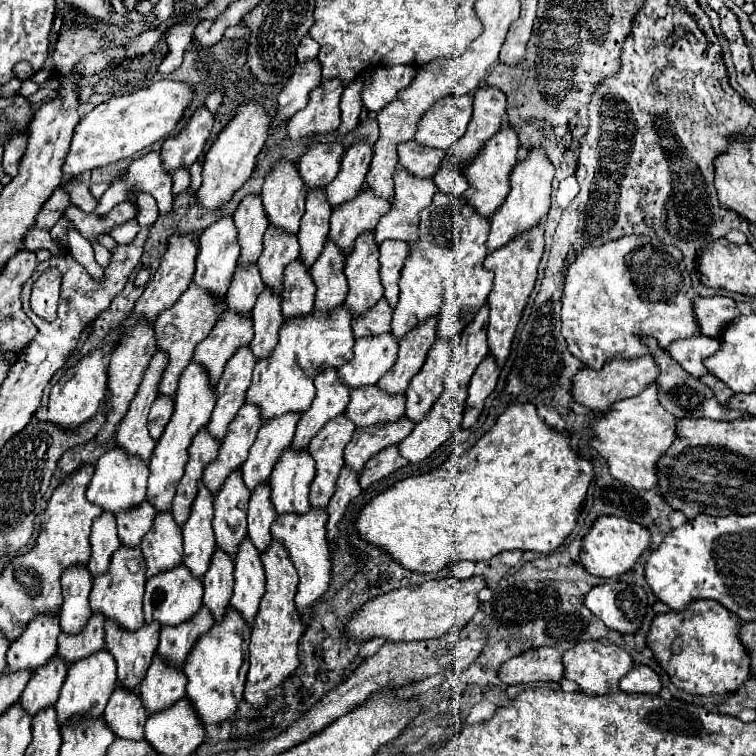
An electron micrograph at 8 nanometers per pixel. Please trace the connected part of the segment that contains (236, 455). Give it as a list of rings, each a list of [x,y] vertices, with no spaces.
[[[243,404],[243,408],[229,424],[225,438],[221,440],[217,458],[211,464],[207,464],[203,472],[203,482],[213,494],[219,492],[225,476],[229,476],[235,468],[239,468],[245,462],[247,452],[255,442],[255,436],[261,424],[263,424],[263,418],[259,408],[255,404]]]

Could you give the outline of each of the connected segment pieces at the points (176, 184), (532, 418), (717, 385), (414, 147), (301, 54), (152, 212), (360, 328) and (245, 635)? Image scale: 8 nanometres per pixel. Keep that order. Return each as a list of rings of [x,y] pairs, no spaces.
[[[177,168],[173,174],[173,194],[177,194],[177,192],[183,192],[187,186],[189,186],[189,182],[191,182],[191,176],[189,176],[189,170],[187,168]]]
[[[511,404],[495,422],[495,426],[483,434],[475,446],[471,446],[469,450],[461,452],[461,456],[453,454],[449,456],[439,468],[419,474],[419,476],[411,476],[405,478],[401,482],[395,482],[391,488],[387,488],[385,492],[377,494],[375,498],[369,500],[369,504],[363,506],[363,510],[359,512],[357,520],[355,520],[355,528],[361,540],[365,540],[367,544],[373,544],[377,548],[381,548],[383,552],[387,552],[397,564],[401,564],[403,568],[411,570],[411,572],[421,572],[421,574],[429,574],[429,572],[439,572],[445,566],[453,564],[453,562],[461,562],[461,560],[471,560],[471,562],[481,562],[481,560],[489,560],[505,550],[533,550],[533,552],[551,552],[555,548],[559,548],[563,544],[563,540],[571,534],[571,530],[577,526],[577,516],[581,512],[581,506],[585,502],[585,494],[589,488],[589,482],[593,478],[593,466],[591,462],[583,460],[577,456],[577,452],[569,446],[569,436],[561,434],[549,426],[543,424],[543,420],[537,416],[537,410],[533,404]]]
[[[707,374],[707,376],[703,376],[701,380],[703,380],[711,390],[713,390],[715,398],[717,398],[721,404],[725,404],[725,402],[733,396],[733,390],[731,390],[727,384],[723,384],[719,378],[715,378],[713,374]]]
[[[415,140],[399,144],[397,152],[399,152],[399,164],[409,172],[415,172],[419,178],[433,176],[439,170],[441,160],[445,158],[443,150],[419,146]]]
[[[307,34],[307,36],[303,36],[303,40],[297,48],[297,60],[303,62],[303,60],[309,60],[309,58],[315,58],[317,52],[319,52],[319,44]]]
[[[147,192],[139,194],[137,198],[137,204],[139,204],[139,226],[149,226],[149,224],[155,224],[157,216],[159,216],[159,210],[157,210],[157,204],[155,204],[155,198]]]
[[[379,300],[371,310],[353,318],[353,334],[355,338],[363,336],[379,336],[391,332],[391,308],[387,300]]]
[[[229,606],[223,618],[215,622],[209,632],[199,636],[199,640],[191,648],[183,664],[183,670],[189,678],[187,698],[193,702],[203,724],[223,724],[235,720],[235,710],[243,698],[243,686],[249,670],[249,638],[251,628],[247,626],[245,618],[239,610]]]

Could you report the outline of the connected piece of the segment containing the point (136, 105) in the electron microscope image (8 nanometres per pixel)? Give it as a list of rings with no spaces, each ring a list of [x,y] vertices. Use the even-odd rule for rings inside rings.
[[[159,80],[145,90],[127,96],[117,96],[99,104],[77,124],[69,154],[63,164],[63,174],[79,176],[93,168],[113,164],[169,136],[175,130],[179,118],[185,114],[185,108],[191,104],[191,100],[193,100],[193,88],[189,84]]]

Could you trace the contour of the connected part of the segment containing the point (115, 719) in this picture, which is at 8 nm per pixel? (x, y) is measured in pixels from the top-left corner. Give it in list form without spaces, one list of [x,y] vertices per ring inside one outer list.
[[[117,686],[109,698],[103,718],[107,720],[115,736],[129,738],[129,740],[143,738],[147,710],[143,708],[143,702],[137,690],[127,690],[123,686]]]

